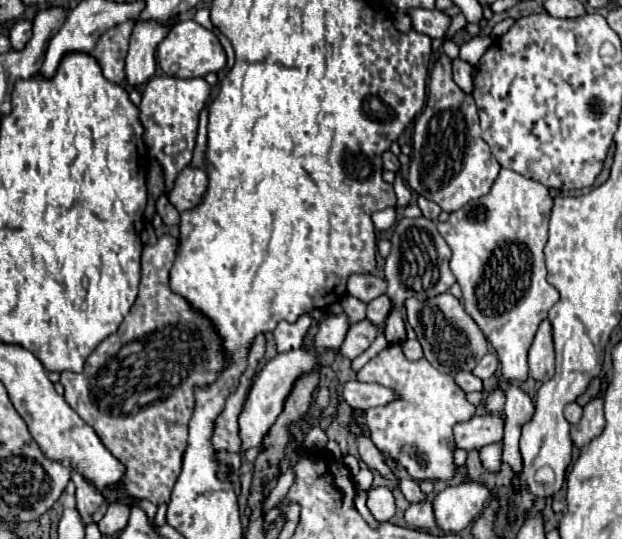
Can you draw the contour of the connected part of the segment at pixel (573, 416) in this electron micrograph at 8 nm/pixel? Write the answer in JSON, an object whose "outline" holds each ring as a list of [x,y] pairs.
{"outline":[[[569,403],[567,407],[565,407],[565,419],[569,421],[569,423],[577,423],[579,419],[581,419],[581,415],[583,415],[583,407],[579,405],[579,403]]]}

